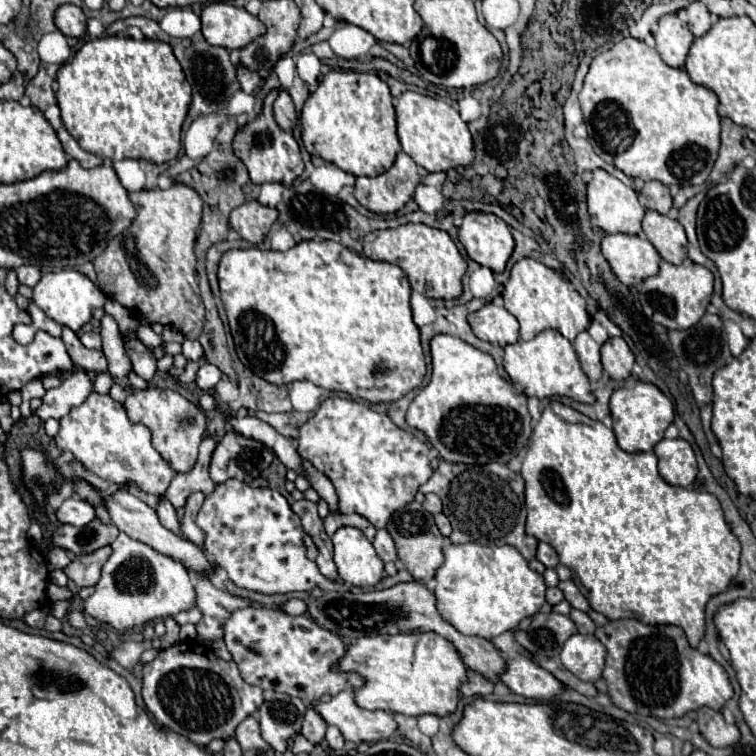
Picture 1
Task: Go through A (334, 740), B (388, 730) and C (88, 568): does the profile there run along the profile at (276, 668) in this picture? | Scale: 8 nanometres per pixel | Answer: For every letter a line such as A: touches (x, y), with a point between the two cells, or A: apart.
A: apart
B: touches (343, 690)
C: apart

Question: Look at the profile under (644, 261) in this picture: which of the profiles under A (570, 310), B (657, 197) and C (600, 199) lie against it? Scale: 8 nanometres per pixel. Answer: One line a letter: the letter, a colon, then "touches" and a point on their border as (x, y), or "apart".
A: apart
B: apart
C: touches (624, 233)

